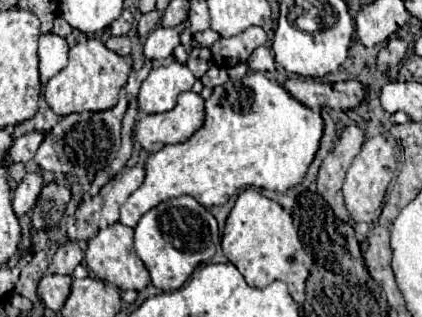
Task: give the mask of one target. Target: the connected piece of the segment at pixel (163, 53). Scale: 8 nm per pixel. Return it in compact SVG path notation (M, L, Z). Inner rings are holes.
M158 26L146 38L144 56L148 60L164 60L174 52L174 48L178 44L180 44L178 28L162 28L162 26Z

